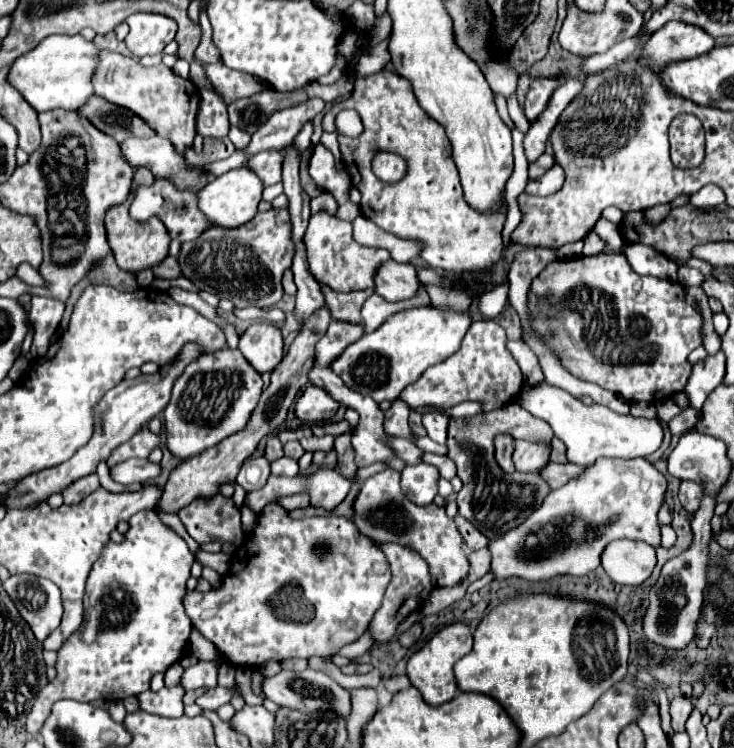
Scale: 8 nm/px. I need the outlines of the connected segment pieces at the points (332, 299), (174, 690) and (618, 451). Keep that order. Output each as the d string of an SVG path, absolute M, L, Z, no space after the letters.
M323 283L319 285L323 289L321 293L325 297L325 305L329 305L333 319L347 321L347 323L361 323L361 305L373 293L373 289L341 293L341 291L333 291L329 285Z
M181 685L175 687L163 687L161 691L145 691L139 695L139 707L143 711L149 711L153 715L161 717L181 717L183 715L183 693L185 689Z
M545 381L531 387L529 393L521 395L521 407L533 413L535 417L545 419L551 425L555 437L559 437L565 443L567 459L581 467L591 465L597 457L619 457L619 459L647 457L655 453L663 441L665 429L659 423L659 419L621 415L597 403L585 405L579 399L575 399L571 393L553 387Z

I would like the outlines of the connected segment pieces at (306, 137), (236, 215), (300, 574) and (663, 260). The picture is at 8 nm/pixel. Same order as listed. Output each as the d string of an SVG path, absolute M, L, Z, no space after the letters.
M307 123L307 125L299 131L299 135L293 139L293 143L289 145L289 147L293 147L293 151L295 151L299 157L311 147L311 133L313 133L313 125Z
M247 167L231 169L229 173L223 173L221 177L213 179L209 185L205 185L205 189L201 189L197 193L197 205L211 225L239 227L255 217L257 205L261 201L261 191L263 191L263 185L261 185L259 177L255 173L251 173Z
M269 503L257 513L257 525L251 535L233 553L231 567L221 579L221 585L207 593L187 591L183 607L191 625L211 641L233 667L261 667L267 661L333 655L341 647L357 641L381 607L389 579L391 573L385 555L369 537L357 531L351 519L337 515L293 519L279 503Z
M623 245L623 253L629 257L629 263L635 273L677 281L677 265L663 253L655 251L653 247Z

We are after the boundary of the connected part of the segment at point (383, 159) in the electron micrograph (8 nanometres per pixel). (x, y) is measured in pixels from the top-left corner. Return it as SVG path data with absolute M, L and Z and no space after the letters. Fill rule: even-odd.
M378 151L372 162L372 170L381 181L395 183L405 175L405 161L395 153Z

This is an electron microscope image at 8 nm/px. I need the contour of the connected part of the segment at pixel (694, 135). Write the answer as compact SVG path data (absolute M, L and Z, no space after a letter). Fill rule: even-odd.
M677 115L669 127L671 161L675 167L687 169L699 165L705 155L705 137L701 121L695 115Z

